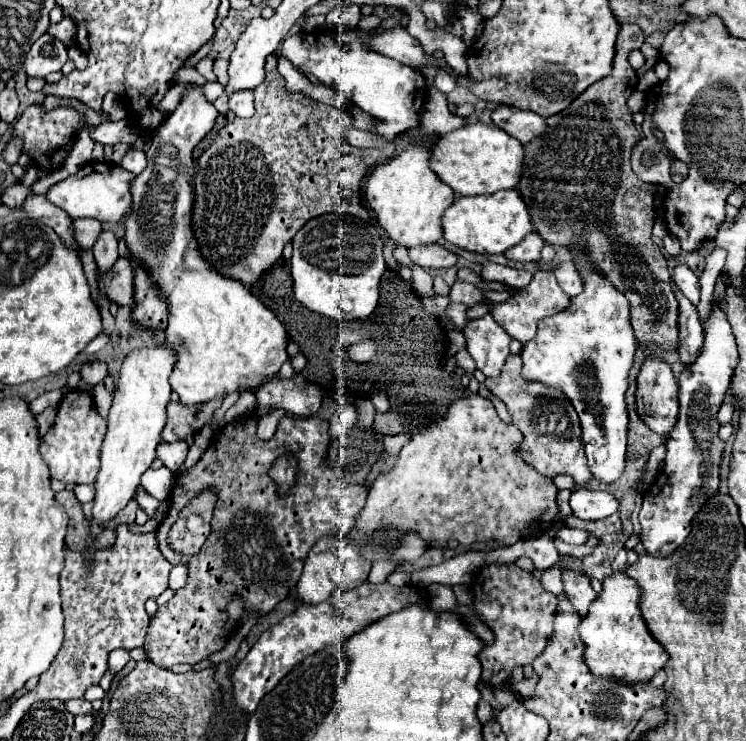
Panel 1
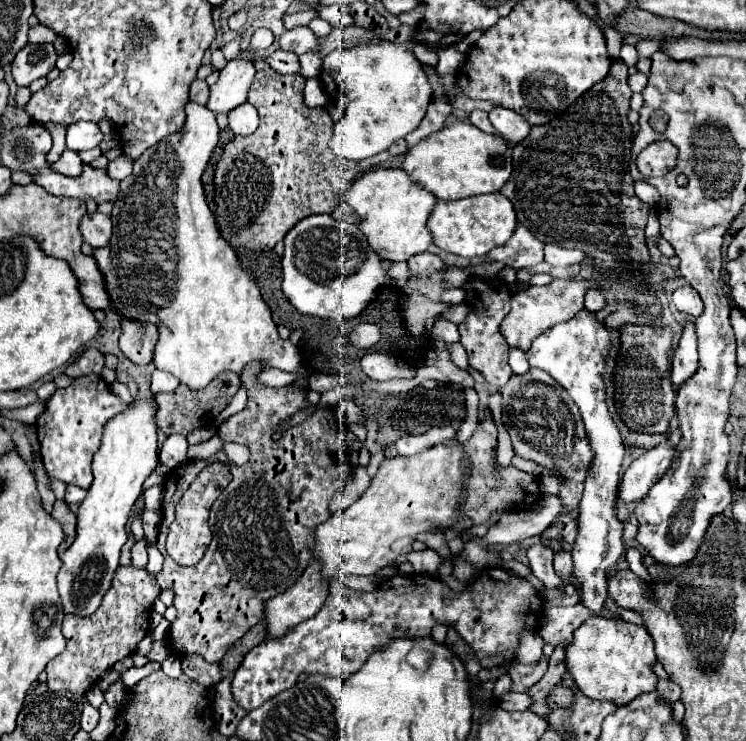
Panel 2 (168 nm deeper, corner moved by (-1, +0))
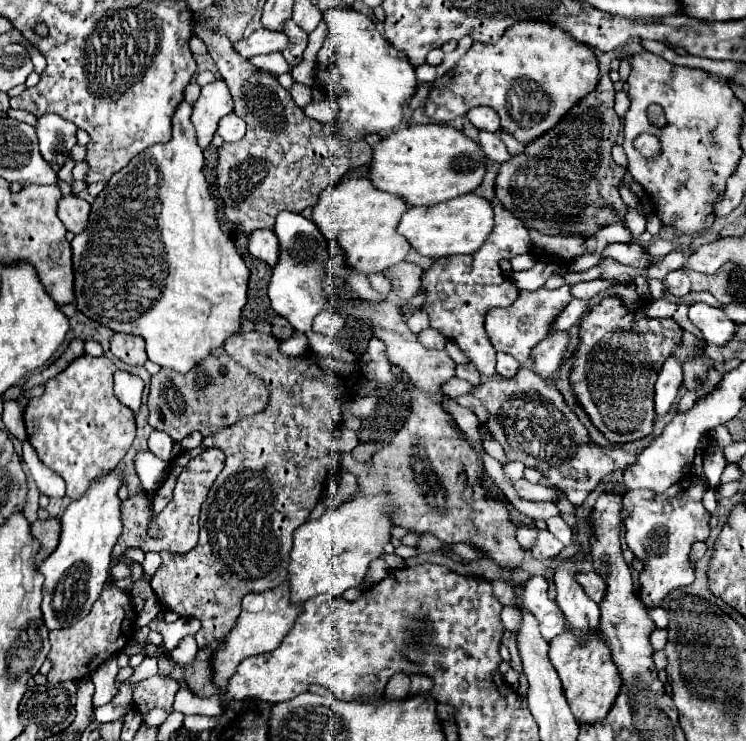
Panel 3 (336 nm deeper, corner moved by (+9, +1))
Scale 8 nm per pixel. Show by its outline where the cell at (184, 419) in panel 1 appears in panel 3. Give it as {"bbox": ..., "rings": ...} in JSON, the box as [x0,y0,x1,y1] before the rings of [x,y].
{"bbox":[148,348,268,442],"rings":[[[224,348],[214,350],[204,362],[196,364],[188,374],[176,374],[174,370],[160,370],[152,376],[148,394],[148,424],[172,436],[180,442],[190,432],[198,430],[204,436],[218,428],[230,426],[236,420],[264,410],[268,402],[268,390],[260,378],[236,364]]]}

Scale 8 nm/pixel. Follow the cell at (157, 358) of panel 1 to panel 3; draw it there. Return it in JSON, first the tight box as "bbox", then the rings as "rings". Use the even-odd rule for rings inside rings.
{"bbox":[40,466,124,630],"rings":[[[116,466],[94,478],[90,488],[74,500],[62,514],[62,532],[58,548],[40,564],[40,572],[46,576],[42,590],[42,612],[44,622],[50,630],[66,628],[82,620],[92,604],[100,598],[104,582],[108,578],[108,568],[112,562],[112,548],[122,532],[118,490],[124,484],[124,468]],[[84,562],[84,564],[78,564]]]}

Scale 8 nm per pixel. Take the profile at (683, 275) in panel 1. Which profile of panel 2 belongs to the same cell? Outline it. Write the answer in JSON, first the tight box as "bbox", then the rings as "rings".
{"bbox":[672,287,704,317],"rings":[[[680,287],[680,289],[676,289],[674,295],[672,295],[672,301],[674,301],[674,305],[676,305],[678,311],[694,315],[694,317],[702,315],[702,311],[704,311],[702,299],[700,299],[700,295],[692,287]]]}

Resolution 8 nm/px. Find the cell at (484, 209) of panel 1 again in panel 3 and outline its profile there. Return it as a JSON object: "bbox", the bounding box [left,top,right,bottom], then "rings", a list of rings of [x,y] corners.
{"bbox":[398,194,494,258],"rings":[[[464,194],[460,198],[440,202],[434,206],[416,206],[410,208],[400,224],[398,232],[408,238],[412,248],[416,248],[422,256],[444,258],[452,254],[472,254],[476,252],[488,238],[494,226],[494,210],[492,204],[478,194]]]}

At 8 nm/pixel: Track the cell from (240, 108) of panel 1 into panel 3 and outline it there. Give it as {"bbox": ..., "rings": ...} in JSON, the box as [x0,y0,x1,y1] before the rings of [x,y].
{"bbox":[218,112,246,142],"rings":[[[234,112],[226,114],[220,124],[218,124],[218,134],[226,140],[226,142],[236,142],[246,134],[246,124],[242,118],[238,118]]]}

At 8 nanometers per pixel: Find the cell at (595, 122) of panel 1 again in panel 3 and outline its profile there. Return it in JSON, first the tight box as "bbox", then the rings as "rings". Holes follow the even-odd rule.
{"bbox":[496,74,628,236],"rings":[[[604,74],[596,90],[568,110],[552,130],[528,142],[524,152],[512,154],[510,160],[500,166],[496,198],[510,214],[516,214],[516,218],[524,222],[524,228],[554,236],[568,230],[596,234],[604,226],[624,220],[628,206],[620,198],[620,184],[626,168],[618,166],[610,154],[620,130],[620,118],[614,112],[614,96],[614,82]],[[568,148],[574,148],[574,162],[568,158]]]}

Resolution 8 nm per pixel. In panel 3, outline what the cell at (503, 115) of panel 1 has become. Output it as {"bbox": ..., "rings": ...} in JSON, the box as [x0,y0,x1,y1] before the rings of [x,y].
{"bbox":[468,106,500,132],"rings":[[[484,106],[472,108],[468,112],[468,118],[478,130],[488,130],[488,132],[498,132],[500,130],[500,116],[492,108],[484,108]]]}

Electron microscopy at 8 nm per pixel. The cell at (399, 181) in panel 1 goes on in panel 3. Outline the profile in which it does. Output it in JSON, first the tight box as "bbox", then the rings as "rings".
{"bbox":[312,178,412,274],"rings":[[[345,178],[320,194],[312,220],[330,240],[336,240],[344,248],[348,264],[356,272],[372,274],[402,262],[410,252],[412,246],[408,246],[408,240],[396,230],[408,208],[410,206],[402,198],[396,198],[396,194],[376,190],[370,178]]]}

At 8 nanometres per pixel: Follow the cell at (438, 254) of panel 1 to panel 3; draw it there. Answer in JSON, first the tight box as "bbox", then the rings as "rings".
{"bbox":[384,262,422,300],"rings":[[[400,262],[400,264],[384,270],[384,274],[392,282],[392,286],[400,294],[400,298],[404,298],[404,300],[410,300],[420,290],[422,268],[418,268],[418,264]]]}

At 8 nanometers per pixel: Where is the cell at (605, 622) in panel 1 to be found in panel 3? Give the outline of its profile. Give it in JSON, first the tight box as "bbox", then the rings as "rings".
{"bbox":[550,630,624,724],"rings":[[[572,630],[558,634],[550,642],[550,662],[562,680],[566,700],[576,720],[582,724],[592,724],[602,720],[612,708],[612,702],[616,700],[616,694],[620,692],[620,686],[624,682],[620,678],[620,672],[616,670],[616,664],[612,662],[612,652],[608,650],[602,632],[596,630],[596,638],[588,638],[584,646],[576,642],[576,634],[572,634]]]}

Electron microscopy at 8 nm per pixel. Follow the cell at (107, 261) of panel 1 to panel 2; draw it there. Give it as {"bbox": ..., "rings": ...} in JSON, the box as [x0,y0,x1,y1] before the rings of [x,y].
{"bbox":[80,211,112,247],"rings":[[[96,211],[96,213],[86,213],[80,219],[80,233],[86,243],[92,247],[104,247],[110,241],[112,235],[112,223],[110,217]]]}

